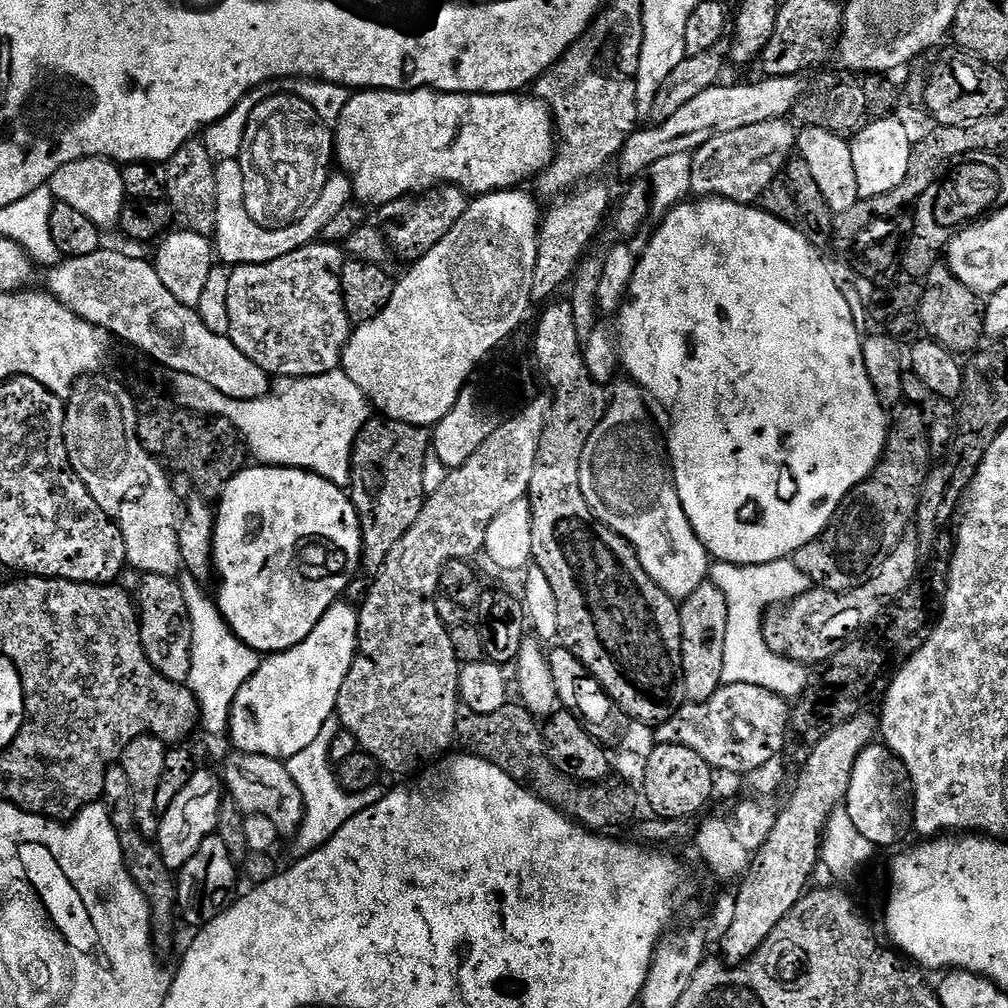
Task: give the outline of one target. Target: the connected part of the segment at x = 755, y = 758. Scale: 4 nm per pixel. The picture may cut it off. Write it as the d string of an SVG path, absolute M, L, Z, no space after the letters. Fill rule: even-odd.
M725 684L714 698L693 704L685 702L665 724L655 729L656 744L681 744L702 758L711 768L725 768L751 774L770 758L781 755L790 737L789 701L762 686Z

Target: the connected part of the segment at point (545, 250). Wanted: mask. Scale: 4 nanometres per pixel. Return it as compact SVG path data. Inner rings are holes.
M588 184L577 192L560 200L542 216L540 245L538 246L538 266L534 266L534 286L532 299L536 302L548 302L557 295L560 287L567 285L575 277L576 269L589 251L588 243L596 236L600 223L605 223L610 212L608 192L600 184Z

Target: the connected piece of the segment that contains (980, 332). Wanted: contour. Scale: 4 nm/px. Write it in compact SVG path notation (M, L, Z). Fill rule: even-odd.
M940 262L923 277L924 293L918 307L920 327L926 333L927 339L937 340L950 353L972 354L981 347L985 339L984 305L985 301L970 286L958 282L958 278L949 270L947 263Z

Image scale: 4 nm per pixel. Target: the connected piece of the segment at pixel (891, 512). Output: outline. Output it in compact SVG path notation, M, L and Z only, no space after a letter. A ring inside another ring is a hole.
M903 408L895 413L897 416L894 416L894 423L888 429L884 456L875 470L858 486L854 486L850 494L846 494L846 498L838 506L836 517L828 523L826 530L818 534L818 538L806 542L806 546L802 546L791 556L792 564L798 566L802 574L806 574L809 585L831 592L849 592L862 586L875 572L879 572L882 562L886 562L894 546L898 546L904 533L909 531L910 525L915 521L920 491L934 459L928 443L929 421L925 413L920 413L916 408Z

